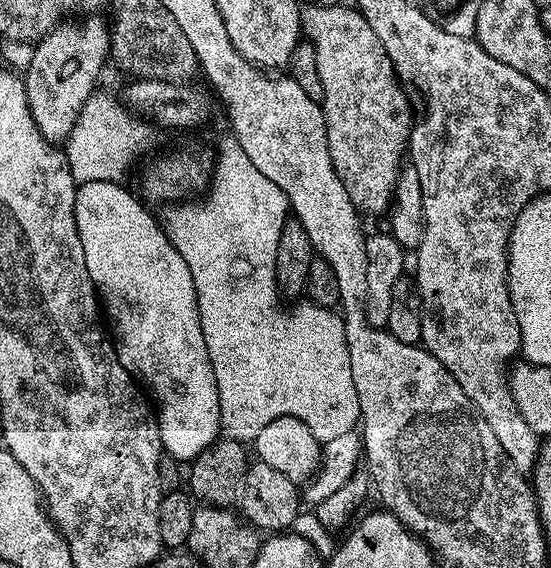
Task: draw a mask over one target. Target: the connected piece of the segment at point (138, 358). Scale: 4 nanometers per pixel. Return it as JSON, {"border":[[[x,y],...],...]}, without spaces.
{"border":[[[109,180],[84,182],[76,187],[74,213],[80,246],[84,246],[84,266],[88,266],[94,291],[104,309],[118,361],[143,385],[150,384],[149,395],[156,401],[160,442],[165,455],[174,456],[180,462],[193,462],[209,444],[219,439],[222,419],[216,378],[200,326],[199,298],[192,282],[192,270],[188,270],[188,262],[180,258],[176,246],[166,237],[159,217],[154,217],[155,213],[133,191],[130,193],[122,186]]]}

